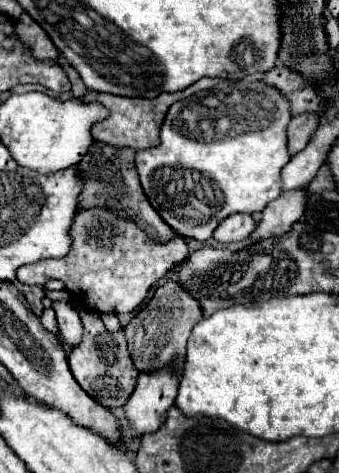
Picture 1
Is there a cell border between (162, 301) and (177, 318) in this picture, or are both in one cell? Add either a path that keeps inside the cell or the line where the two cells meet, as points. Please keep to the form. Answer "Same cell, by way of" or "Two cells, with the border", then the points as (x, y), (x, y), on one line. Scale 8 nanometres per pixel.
Same cell, by way of (166, 312)

